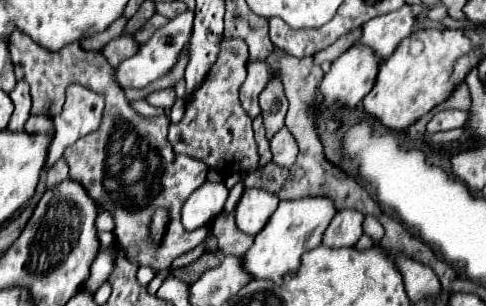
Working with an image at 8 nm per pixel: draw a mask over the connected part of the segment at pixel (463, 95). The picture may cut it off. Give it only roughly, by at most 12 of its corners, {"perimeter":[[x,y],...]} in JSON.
{"perimeter":[[457,84],[451,96],[435,106],[431,112],[443,108],[469,108],[469,88]]}

